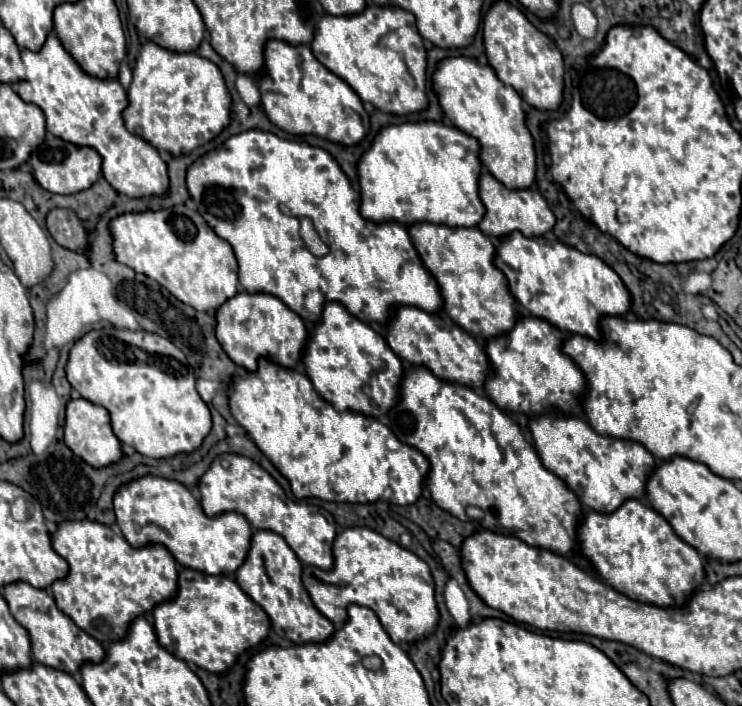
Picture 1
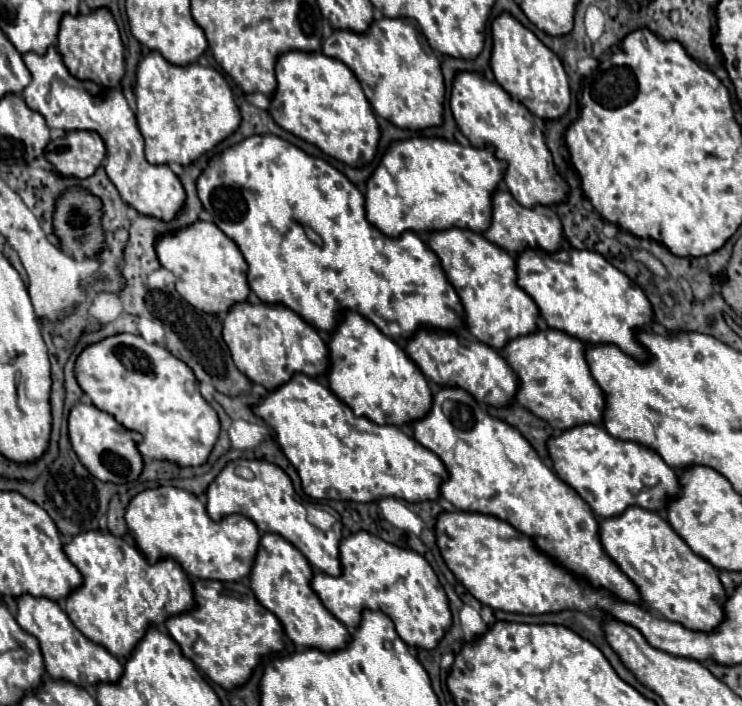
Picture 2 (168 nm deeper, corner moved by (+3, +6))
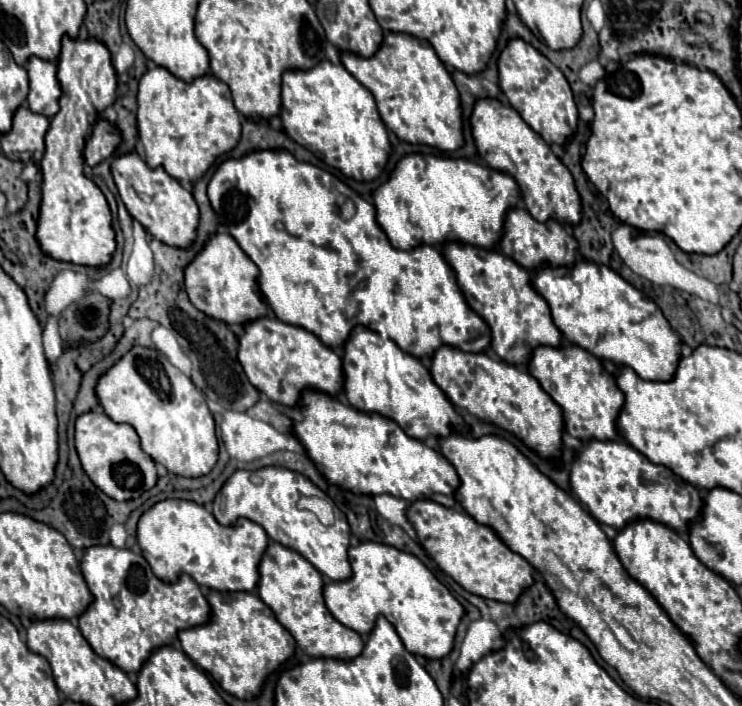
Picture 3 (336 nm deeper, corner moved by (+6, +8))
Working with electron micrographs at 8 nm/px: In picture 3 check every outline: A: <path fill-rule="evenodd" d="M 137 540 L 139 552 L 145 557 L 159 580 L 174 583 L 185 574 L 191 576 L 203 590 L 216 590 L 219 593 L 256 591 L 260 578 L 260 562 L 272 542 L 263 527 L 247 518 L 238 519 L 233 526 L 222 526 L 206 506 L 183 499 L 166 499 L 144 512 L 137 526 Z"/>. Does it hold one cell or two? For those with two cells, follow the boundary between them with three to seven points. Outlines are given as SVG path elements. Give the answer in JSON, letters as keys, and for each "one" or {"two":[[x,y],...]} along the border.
{"A":"one"}

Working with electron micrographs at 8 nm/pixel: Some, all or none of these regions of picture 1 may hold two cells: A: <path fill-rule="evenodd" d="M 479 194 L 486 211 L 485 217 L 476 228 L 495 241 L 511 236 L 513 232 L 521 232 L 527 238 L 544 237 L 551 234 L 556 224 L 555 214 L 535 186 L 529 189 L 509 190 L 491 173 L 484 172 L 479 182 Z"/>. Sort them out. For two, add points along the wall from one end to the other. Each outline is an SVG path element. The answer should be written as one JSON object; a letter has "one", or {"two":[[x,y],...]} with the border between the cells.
{"A":"one"}

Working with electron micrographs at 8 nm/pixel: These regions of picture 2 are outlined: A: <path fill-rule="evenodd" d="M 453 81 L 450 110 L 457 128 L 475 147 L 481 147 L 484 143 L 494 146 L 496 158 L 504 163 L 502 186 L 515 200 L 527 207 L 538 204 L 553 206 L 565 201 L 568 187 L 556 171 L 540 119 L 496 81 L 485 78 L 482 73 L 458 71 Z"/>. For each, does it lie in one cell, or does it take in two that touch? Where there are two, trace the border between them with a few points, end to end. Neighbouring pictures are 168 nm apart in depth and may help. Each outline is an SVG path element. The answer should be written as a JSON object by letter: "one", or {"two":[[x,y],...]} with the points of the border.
{"A":"one"}

